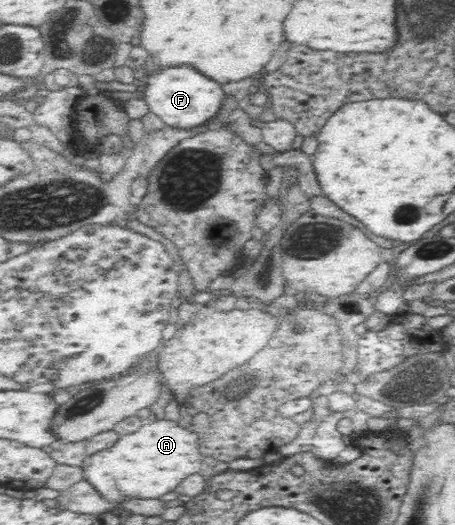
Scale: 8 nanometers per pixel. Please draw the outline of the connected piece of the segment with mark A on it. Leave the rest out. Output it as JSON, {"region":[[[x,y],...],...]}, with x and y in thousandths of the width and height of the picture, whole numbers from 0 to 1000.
{"region":[[[343,802],[308,813],[290,829],[273,829],[255,848],[198,870],[189,912],[215,928],[224,943],[259,947],[312,947],[356,950],[356,935],[374,939],[400,912],[422,903],[448,901],[457,878],[435,861],[435,829],[400,817],[382,802]]]}

